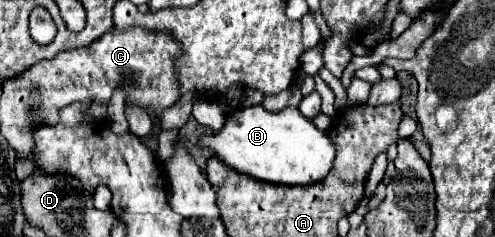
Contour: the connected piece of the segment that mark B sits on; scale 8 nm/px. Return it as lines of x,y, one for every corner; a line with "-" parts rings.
264,106
242,108
228,116
220,132
200,138
200,146
210,148
214,156
240,174
282,186
310,186
322,182
336,158
336,146
330,134
318,130
312,120
290,106
280,112
268,112

